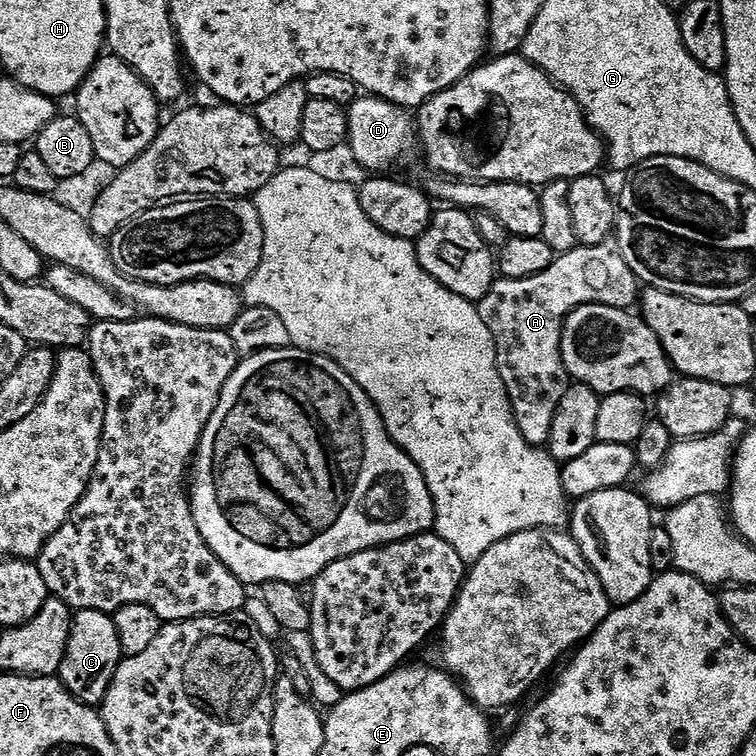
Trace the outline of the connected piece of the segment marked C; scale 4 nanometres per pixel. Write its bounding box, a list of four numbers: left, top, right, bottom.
[58,610,125,706]

